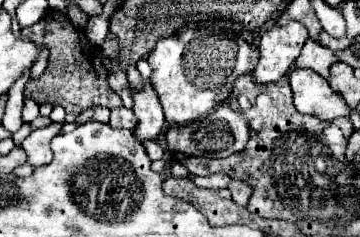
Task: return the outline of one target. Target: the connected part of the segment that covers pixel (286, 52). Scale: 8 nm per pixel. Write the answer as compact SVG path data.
M300 22L266 30L260 40L260 60L252 72L252 80L258 84L278 82L290 70L306 40L308 30Z

